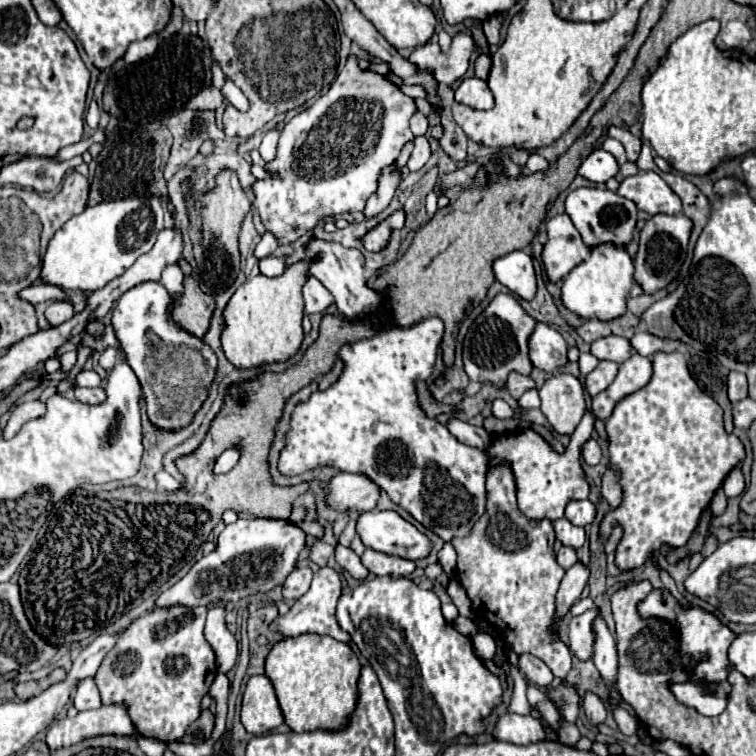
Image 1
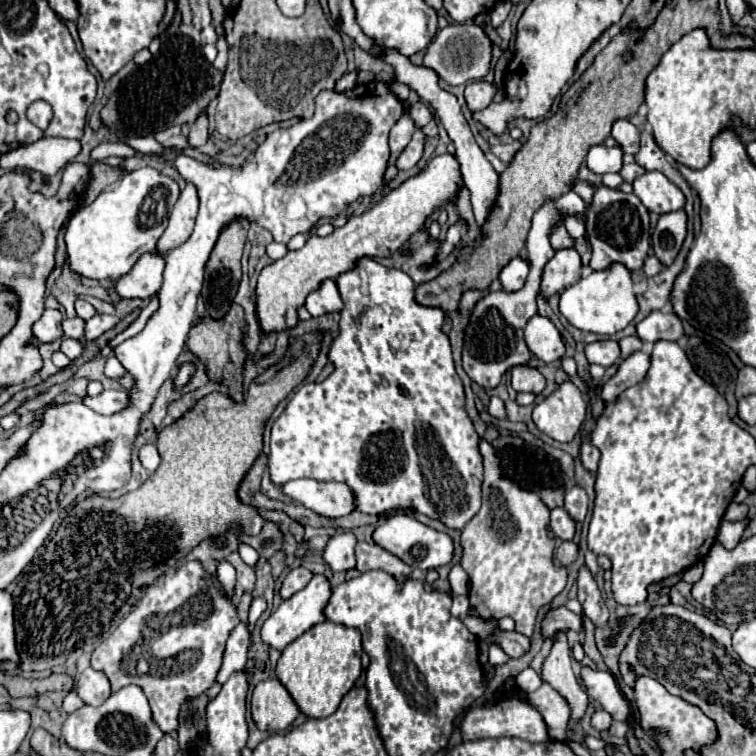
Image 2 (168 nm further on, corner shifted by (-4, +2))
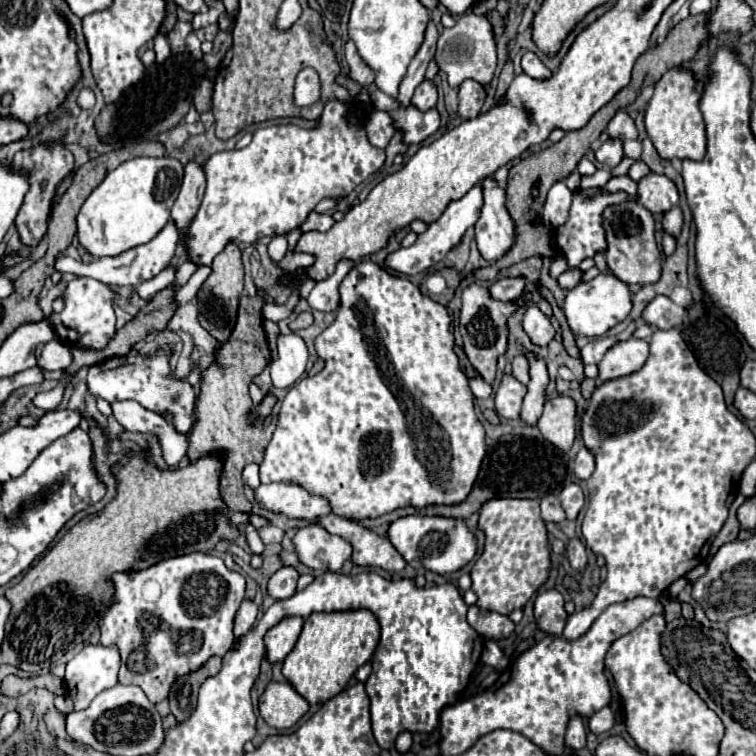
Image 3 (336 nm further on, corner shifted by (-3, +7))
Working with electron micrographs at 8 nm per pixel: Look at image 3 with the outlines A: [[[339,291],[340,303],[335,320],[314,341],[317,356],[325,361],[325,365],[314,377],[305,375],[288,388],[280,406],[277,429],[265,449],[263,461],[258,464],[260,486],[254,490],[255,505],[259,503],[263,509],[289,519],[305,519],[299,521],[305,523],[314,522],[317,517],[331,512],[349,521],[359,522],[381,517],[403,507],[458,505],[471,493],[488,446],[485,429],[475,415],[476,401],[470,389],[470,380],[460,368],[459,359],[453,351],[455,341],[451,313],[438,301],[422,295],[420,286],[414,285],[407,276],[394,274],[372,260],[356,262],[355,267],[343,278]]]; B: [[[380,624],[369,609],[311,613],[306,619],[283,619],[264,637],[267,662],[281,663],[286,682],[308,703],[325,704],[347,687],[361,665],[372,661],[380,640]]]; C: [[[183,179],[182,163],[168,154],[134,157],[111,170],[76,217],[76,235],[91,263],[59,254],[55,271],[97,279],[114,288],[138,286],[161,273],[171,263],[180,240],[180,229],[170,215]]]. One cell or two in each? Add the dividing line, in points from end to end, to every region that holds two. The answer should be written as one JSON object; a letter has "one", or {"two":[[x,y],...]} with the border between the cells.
{"A":{"two":[[260,484],[273,481],[298,484],[309,492],[324,498],[328,502],[331,511]]},"B":{"two":[[305,619],[302,622],[294,647],[284,657],[282,663]]},"C":{"two":[[170,220],[146,242],[137,244],[115,256],[94,256],[91,258]]}}

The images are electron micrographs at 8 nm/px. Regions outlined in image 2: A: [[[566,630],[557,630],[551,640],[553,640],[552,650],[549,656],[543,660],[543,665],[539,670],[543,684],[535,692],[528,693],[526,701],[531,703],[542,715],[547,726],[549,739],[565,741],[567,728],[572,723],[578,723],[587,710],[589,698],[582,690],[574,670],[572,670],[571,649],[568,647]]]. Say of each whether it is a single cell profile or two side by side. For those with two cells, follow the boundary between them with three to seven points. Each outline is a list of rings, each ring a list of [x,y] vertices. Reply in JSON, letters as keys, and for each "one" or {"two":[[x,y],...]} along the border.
{"A":{"two":[[543,682],[549,684],[567,702],[572,722]]}}

